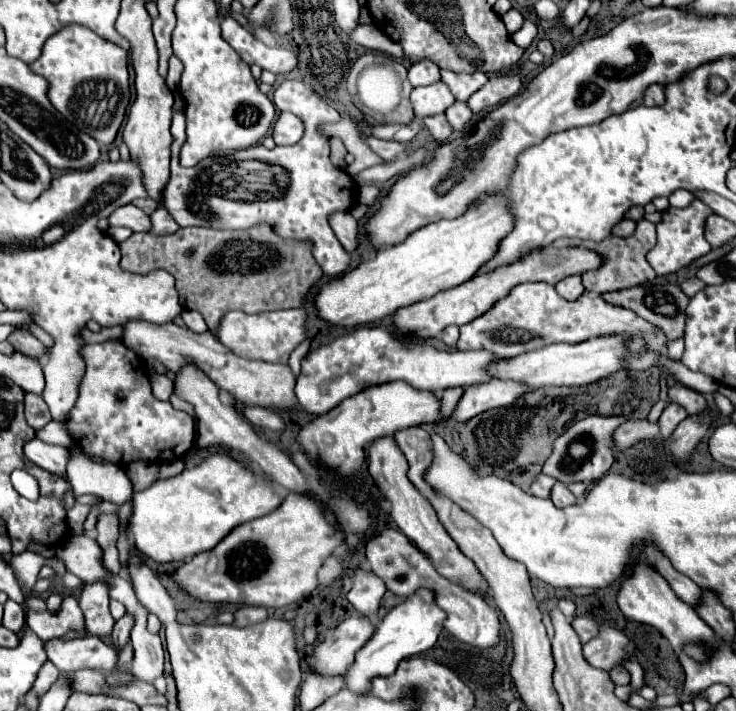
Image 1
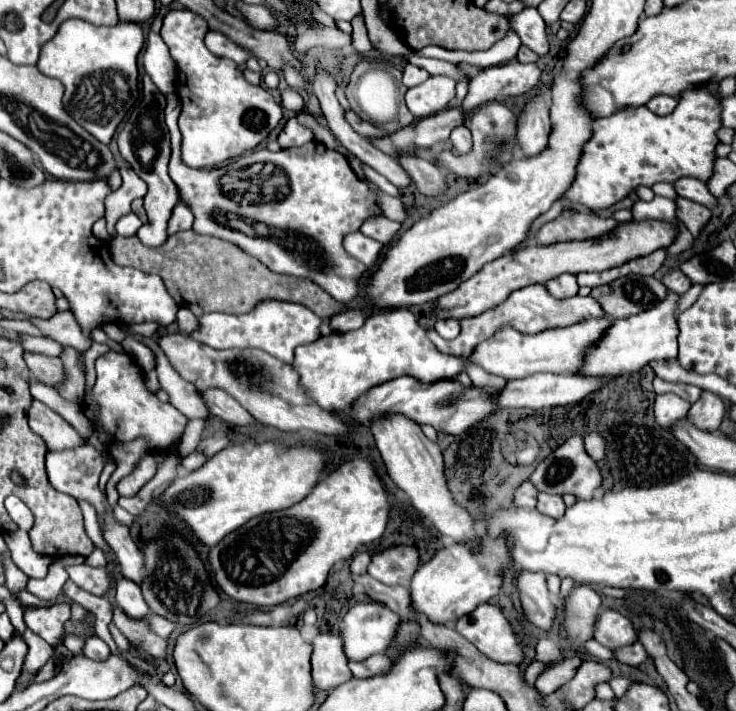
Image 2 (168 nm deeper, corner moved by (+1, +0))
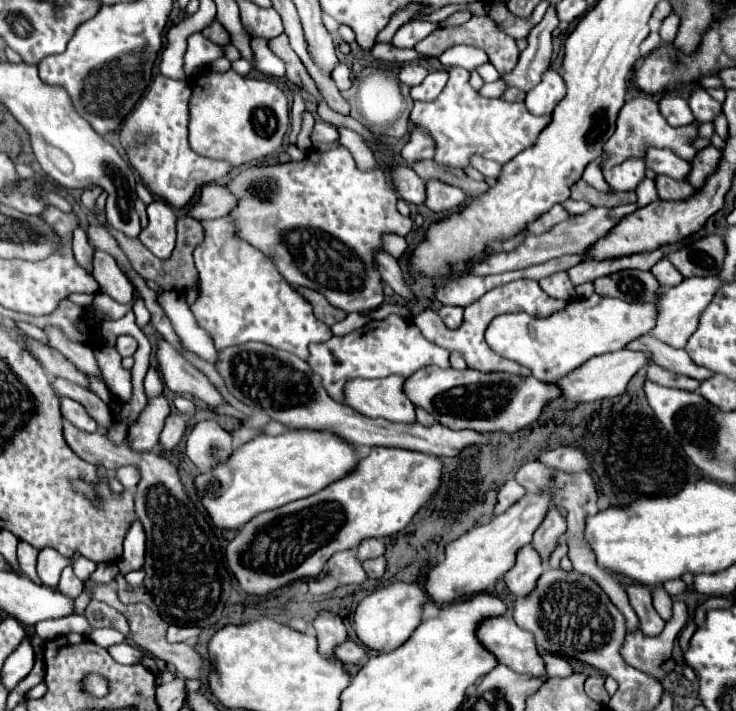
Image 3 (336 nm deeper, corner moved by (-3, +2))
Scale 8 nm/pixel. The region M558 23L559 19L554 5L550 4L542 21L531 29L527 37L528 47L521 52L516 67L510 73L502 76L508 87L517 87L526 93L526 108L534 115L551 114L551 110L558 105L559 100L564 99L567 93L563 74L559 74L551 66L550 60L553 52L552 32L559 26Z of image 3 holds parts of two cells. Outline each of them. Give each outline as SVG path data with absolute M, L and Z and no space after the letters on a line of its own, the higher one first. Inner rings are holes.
M550 4L542 21L531 29L527 37L528 47L521 52L516 67L502 76L508 87L517 87L528 93L540 83L542 74L551 66L552 32L559 26L558 23L554 5Z
M550 66L542 74L540 83L528 91L525 96L525 105L534 115L551 114L551 110L564 99L567 90L563 74L559 74Z

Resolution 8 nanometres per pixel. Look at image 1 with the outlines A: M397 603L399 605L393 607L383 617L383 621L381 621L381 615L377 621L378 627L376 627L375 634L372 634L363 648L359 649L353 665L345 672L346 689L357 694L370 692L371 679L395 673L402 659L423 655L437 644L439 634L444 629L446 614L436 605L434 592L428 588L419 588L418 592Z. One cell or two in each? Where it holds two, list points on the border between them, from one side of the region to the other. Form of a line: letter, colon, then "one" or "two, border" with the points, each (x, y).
A: one

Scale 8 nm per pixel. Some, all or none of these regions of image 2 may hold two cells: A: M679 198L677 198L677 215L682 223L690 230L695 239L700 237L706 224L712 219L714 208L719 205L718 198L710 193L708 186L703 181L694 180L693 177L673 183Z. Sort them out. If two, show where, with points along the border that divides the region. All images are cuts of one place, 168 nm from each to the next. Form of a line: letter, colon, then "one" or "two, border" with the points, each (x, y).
A: two, border (679, 197), (685, 197), (710, 208)

